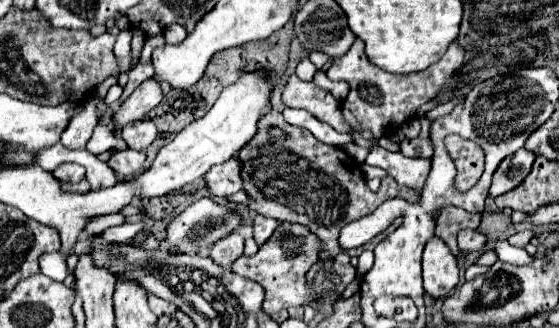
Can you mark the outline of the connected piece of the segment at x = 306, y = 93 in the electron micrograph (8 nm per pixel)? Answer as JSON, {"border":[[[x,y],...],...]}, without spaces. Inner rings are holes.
{"border":[[[291,74],[283,90],[283,102],[289,108],[303,108],[311,112],[333,128],[339,128],[337,132],[349,132],[349,126],[341,118],[341,104],[333,98],[331,92],[319,88],[313,82],[299,80],[295,74]]]}

